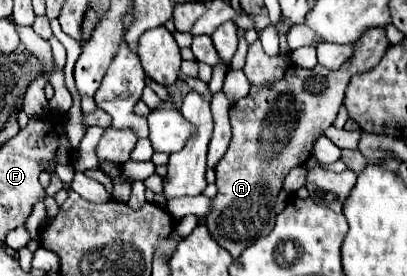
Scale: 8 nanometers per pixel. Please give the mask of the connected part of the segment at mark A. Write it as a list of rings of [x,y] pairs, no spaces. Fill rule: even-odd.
[[[372,27],[354,43],[352,57],[338,71],[330,71],[322,65],[314,69],[292,65],[292,71],[288,71],[280,83],[272,83],[272,87],[252,87],[250,95],[236,101],[230,109],[232,141],[226,155],[216,165],[218,195],[212,199],[212,211],[204,219],[204,225],[232,257],[238,257],[248,243],[272,231],[276,219],[274,203],[284,177],[290,169],[310,159],[314,141],[322,135],[324,127],[334,123],[350,77],[370,71],[388,47],[386,29]],[[306,87],[326,89],[308,91]]]

